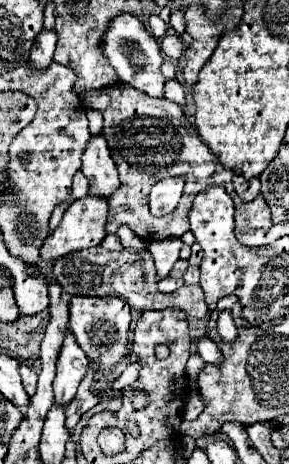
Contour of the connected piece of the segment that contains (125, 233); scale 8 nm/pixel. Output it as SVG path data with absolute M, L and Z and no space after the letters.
M122 225L122 227L116 231L116 237L120 239L122 247L132 247L132 249L144 249L144 247L146 247L146 243L144 243L130 227L126 227L126 225Z

